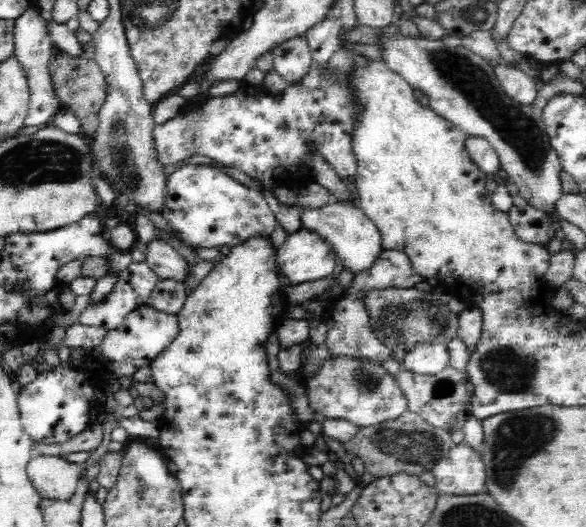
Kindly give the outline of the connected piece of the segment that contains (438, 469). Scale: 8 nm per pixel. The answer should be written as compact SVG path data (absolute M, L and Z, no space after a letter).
M464 443L452 447L446 459L439 460L432 467L432 472L438 494L460 497L487 493L483 458Z

